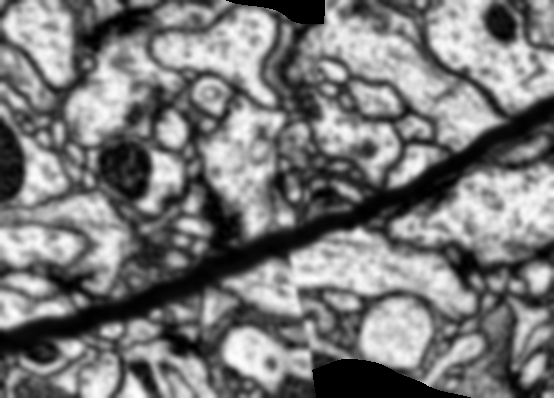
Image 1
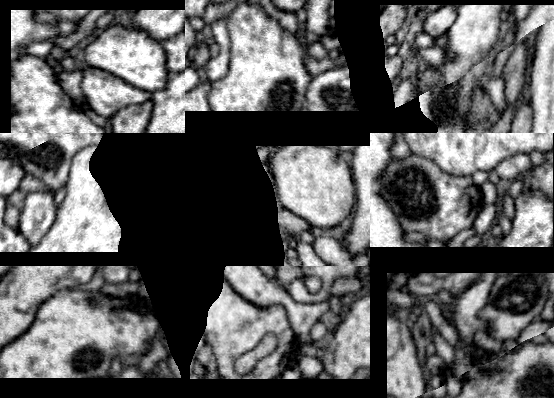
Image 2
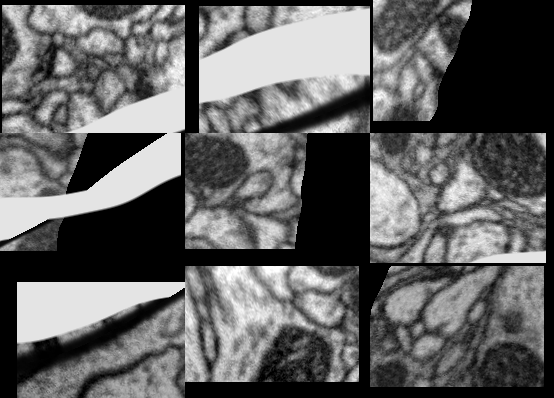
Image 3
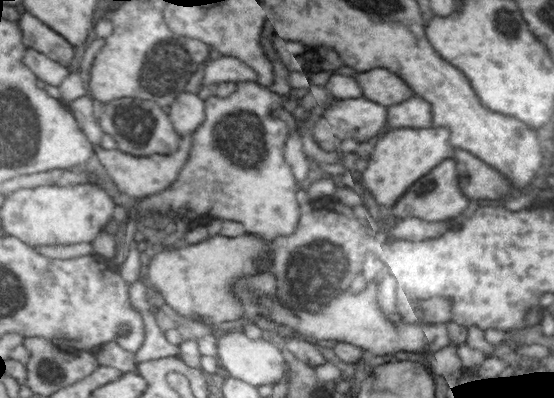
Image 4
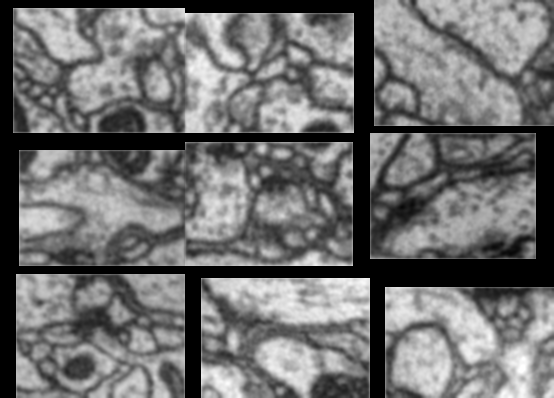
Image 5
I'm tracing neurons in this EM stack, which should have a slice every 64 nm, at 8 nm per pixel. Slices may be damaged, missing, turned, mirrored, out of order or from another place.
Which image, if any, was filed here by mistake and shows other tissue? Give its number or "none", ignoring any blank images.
none

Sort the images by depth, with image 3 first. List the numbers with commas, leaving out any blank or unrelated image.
3, 4, 2, 1, 5

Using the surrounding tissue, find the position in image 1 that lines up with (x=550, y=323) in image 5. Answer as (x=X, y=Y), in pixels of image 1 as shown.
(x=539, y=294)

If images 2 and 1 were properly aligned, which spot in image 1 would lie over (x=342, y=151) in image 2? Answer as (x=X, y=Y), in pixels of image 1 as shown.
(x=358, y=306)

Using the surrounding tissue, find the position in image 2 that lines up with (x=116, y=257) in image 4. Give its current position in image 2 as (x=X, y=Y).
(x=397, y=293)

